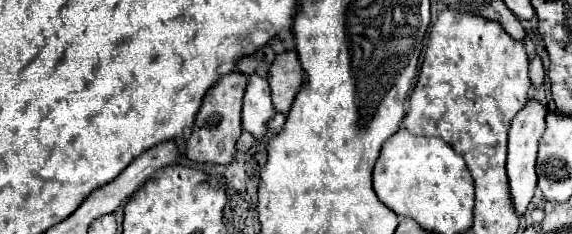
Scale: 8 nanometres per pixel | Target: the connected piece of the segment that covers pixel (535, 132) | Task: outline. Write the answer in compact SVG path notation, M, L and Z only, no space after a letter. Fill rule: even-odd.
M529 100L525 108L513 118L511 130L509 130L509 154L507 154L507 178L509 178L509 194L511 204L515 208L515 214L521 218L527 212L527 206L533 198L533 192L537 188L537 174L535 174L535 158L537 158L537 140L543 134L545 128L545 116L547 106Z

